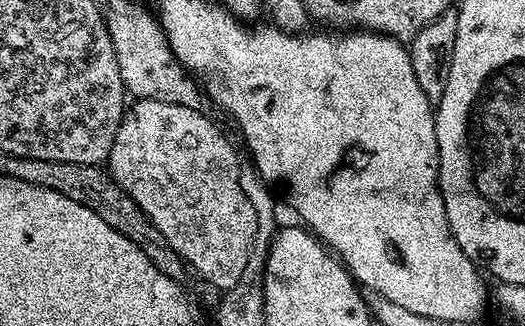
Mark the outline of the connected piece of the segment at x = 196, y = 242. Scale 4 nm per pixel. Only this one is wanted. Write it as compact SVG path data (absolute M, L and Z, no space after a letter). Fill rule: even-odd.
M138 98L126 109L125 116L121 120L121 127L115 136L115 144L111 148L107 159L107 170L114 181L130 194L139 208L150 218L151 224L163 232L163 240L179 252L179 256L185 259L186 267L198 270L207 281L213 286L218 286L218 291L224 292L233 287L235 280L243 276L243 268L247 268L247 258L253 247L255 234L257 232L257 220L255 208L251 206L251 200L247 198L240 184L240 175L243 169L242 163L237 163L237 150L225 139L225 134L196 106L184 107L183 104L167 104L160 100Z

